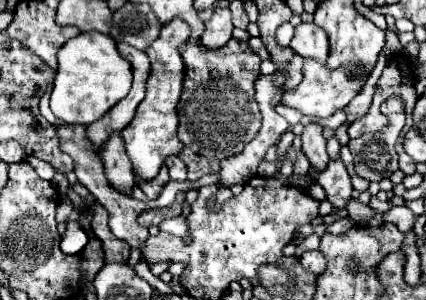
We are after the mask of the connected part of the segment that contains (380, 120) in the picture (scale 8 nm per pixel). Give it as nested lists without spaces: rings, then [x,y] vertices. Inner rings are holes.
[[[376,99],[376,101],[372,103],[370,113],[357,119],[349,126],[347,133],[350,139],[360,137],[365,133],[375,133],[384,130],[387,120],[382,113],[378,113],[378,107],[380,107],[382,101],[384,101],[384,99]],[[372,111],[376,111],[376,113],[372,113]]]

